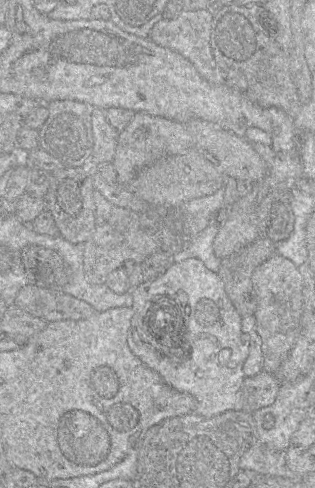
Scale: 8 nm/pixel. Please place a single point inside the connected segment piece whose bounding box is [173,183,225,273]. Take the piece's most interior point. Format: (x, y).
(196, 213)

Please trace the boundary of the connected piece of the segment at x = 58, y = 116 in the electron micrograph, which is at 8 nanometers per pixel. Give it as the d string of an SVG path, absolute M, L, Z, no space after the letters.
M54 100L46 105L49 115L38 129L39 147L59 159L66 167L88 166L93 148L91 125L93 107L77 100Z

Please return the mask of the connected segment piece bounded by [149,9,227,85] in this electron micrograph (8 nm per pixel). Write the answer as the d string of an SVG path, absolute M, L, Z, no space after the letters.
M210 9L196 11L183 10L174 19L163 18L150 31L149 38L156 44L171 49L188 59L197 72L214 85L227 84L224 73L218 67L210 45L214 12Z

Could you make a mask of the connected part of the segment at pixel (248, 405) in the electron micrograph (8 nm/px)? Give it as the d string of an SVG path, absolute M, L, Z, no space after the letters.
M261 371L255 376L245 377L242 385L243 410L253 413L274 403L280 382L273 374Z

